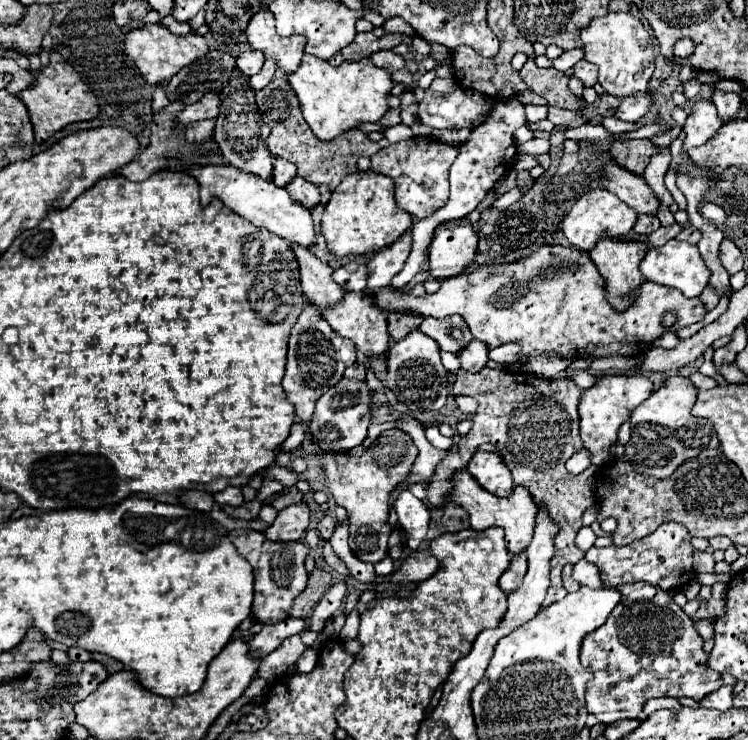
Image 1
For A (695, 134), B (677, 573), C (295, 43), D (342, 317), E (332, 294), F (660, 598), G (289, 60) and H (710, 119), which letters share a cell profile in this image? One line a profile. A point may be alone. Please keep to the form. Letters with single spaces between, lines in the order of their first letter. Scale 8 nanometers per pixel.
A H
B
C G
D
E
F

